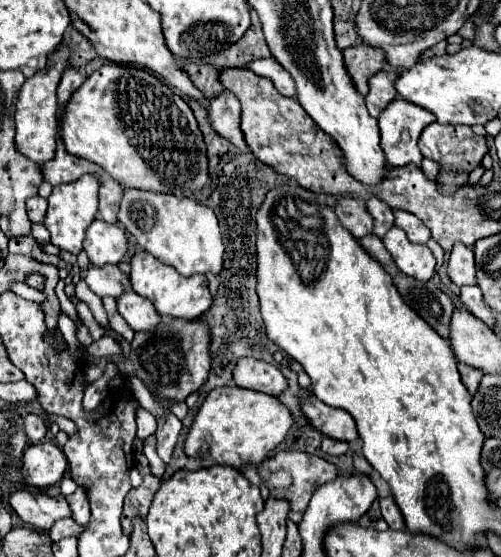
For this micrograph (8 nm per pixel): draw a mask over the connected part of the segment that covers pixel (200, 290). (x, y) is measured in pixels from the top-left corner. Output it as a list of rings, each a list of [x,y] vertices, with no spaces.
[[[135,251],[131,257],[131,271],[129,271],[131,287],[137,295],[149,299],[159,315],[171,315],[171,317],[183,317],[183,319],[199,319],[213,303],[213,295],[209,293],[205,275],[195,277],[183,277],[173,267],[163,265],[151,253],[147,251]]]

